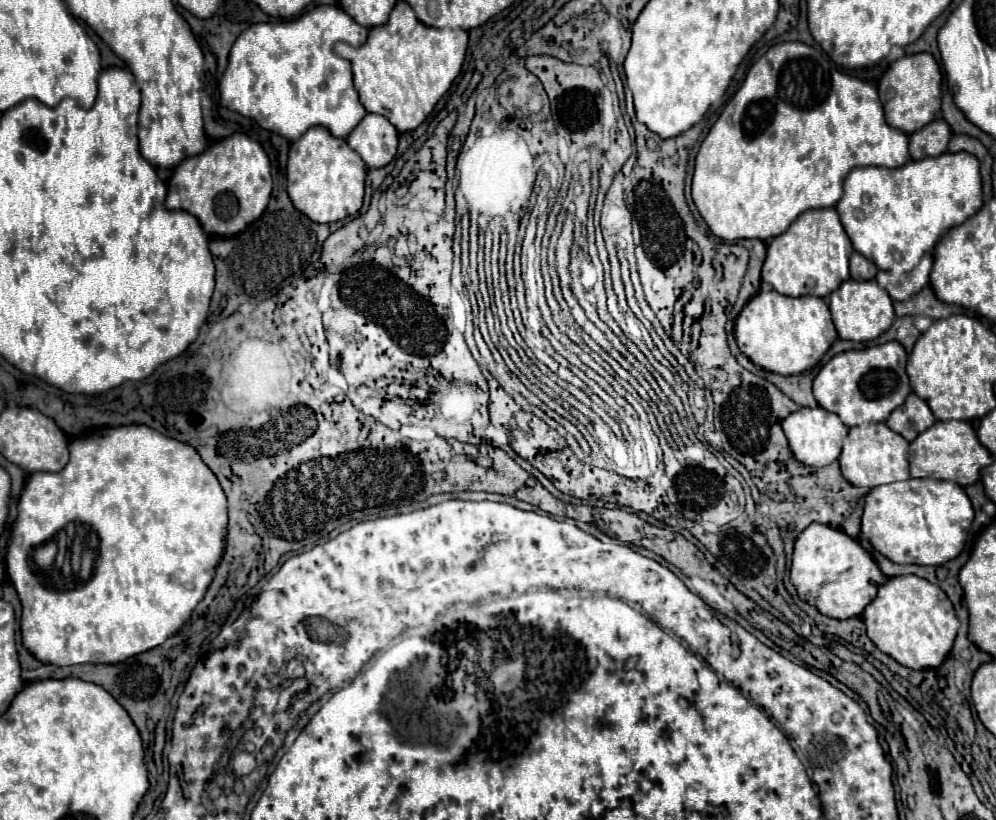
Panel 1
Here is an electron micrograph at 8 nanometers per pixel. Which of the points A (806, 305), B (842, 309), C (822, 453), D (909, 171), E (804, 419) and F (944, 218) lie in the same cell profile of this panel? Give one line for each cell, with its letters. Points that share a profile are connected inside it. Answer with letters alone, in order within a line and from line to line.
A
B
C E
D F

